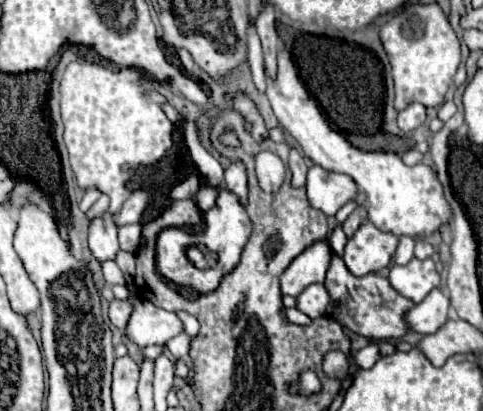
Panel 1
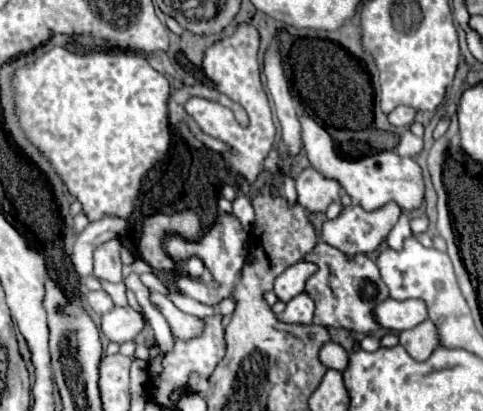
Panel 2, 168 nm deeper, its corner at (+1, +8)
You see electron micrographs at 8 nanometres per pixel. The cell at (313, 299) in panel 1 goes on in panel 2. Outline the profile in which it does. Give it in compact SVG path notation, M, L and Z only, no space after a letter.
M302 292L300 296L292 298L286 304L286 310L278 316L278 320L286 322L286 324L310 324L312 316L314 316L314 304Z

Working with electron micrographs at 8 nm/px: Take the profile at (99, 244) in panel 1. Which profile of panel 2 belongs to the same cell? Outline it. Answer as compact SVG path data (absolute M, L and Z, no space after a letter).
M108 240L96 248L94 276L106 282L122 282L122 262L120 262L120 242L118 240Z

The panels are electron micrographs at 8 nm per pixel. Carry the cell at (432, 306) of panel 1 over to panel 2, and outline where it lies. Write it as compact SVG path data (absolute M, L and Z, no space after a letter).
M384 300L380 302L374 310L372 310L376 322L386 328L386 330L394 330L394 332L402 332L408 328L414 328L416 324L424 322L428 318L428 312L424 308L424 304L420 304L420 300Z

